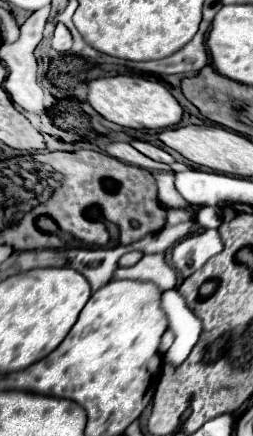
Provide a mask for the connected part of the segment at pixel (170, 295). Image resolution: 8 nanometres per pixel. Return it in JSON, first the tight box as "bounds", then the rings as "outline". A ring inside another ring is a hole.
{"bounds":[160,289,200,365],"outline":[[[176,289],[164,291],[160,305],[168,317],[168,327],[176,335],[176,341],[164,353],[164,361],[170,365],[180,365],[200,337],[200,319],[186,307],[184,297]]]}

